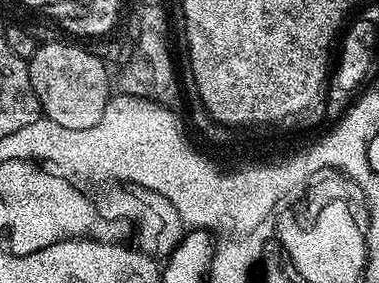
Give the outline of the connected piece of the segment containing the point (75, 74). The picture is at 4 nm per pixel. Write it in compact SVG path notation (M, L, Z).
M68 42L41 43L28 61L30 82L41 113L58 122L58 126L66 126L66 130L90 130L90 126L98 126L98 118L102 118L110 99L107 70L104 61L95 57L87 47L79 48Z

